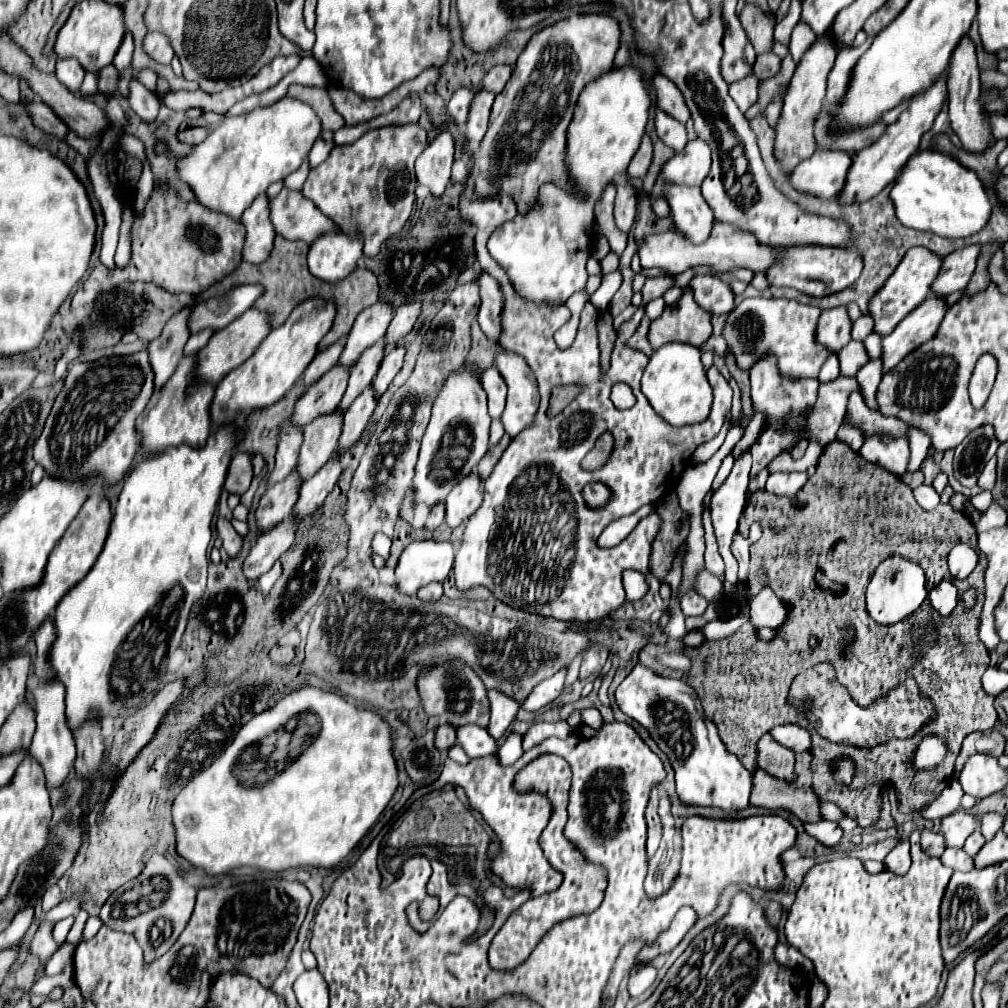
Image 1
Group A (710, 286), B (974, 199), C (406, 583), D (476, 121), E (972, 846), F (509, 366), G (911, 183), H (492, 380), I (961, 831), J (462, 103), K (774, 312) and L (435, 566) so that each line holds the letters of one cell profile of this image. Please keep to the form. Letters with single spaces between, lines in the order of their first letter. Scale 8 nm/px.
A
B G
C L
D
E
F
H
I
J
K

